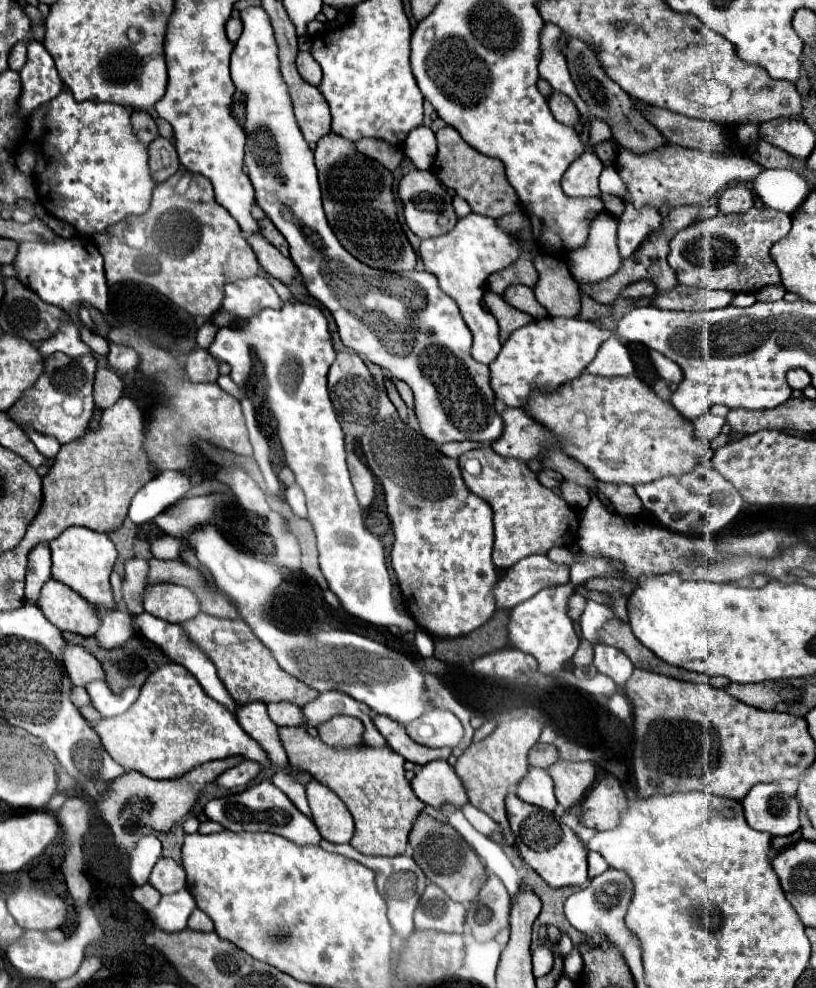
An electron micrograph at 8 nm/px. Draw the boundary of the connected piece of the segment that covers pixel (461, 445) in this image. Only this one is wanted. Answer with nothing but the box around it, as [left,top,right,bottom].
[440,441,480,459]

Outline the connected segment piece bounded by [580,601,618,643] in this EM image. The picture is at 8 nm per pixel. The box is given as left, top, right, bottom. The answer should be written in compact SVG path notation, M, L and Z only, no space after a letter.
M588 601L586 609L584 609L584 615L582 615L582 621L580 621L582 637L586 641L590 641L590 643L598 643L602 625L612 621L612 619L618 619L618 615L608 605L602 605L602 603L596 603L596 601Z

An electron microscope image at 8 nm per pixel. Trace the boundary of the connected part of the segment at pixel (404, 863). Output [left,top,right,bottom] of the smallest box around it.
[320,839,426,939]

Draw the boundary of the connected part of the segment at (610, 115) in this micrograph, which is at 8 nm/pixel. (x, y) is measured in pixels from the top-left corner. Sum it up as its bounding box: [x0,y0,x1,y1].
[566,37,666,153]

